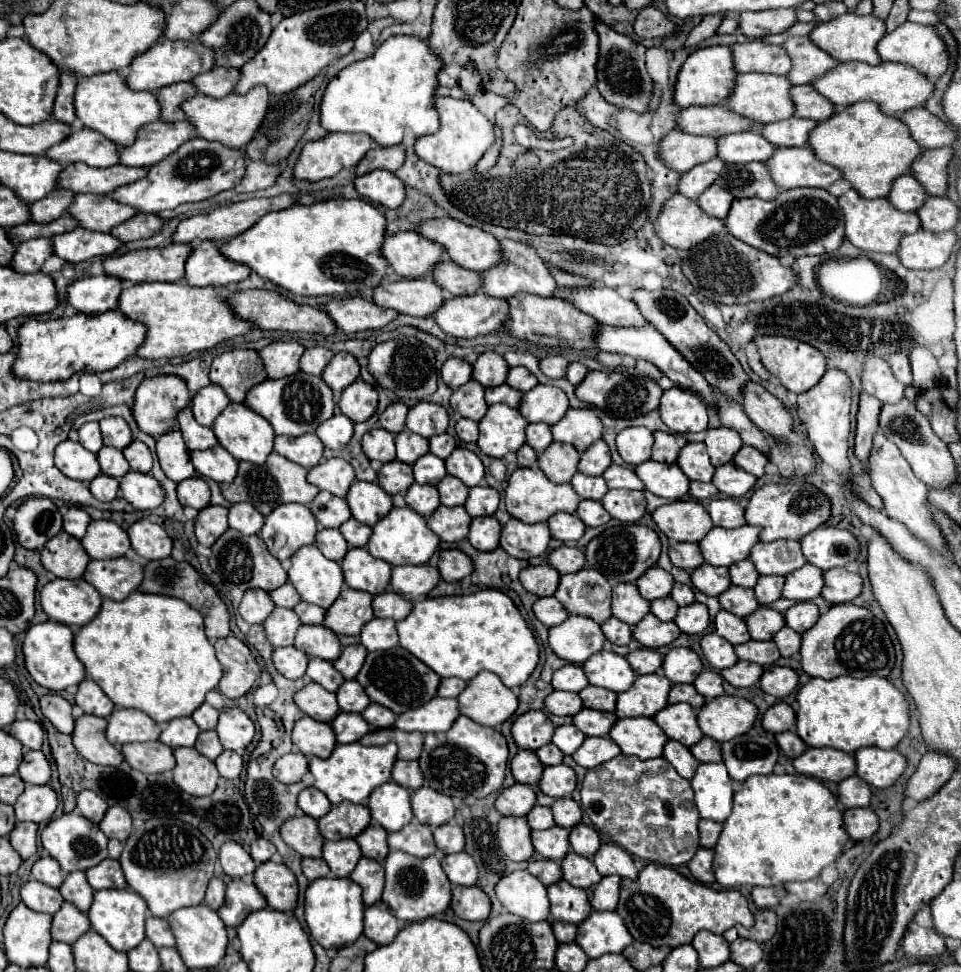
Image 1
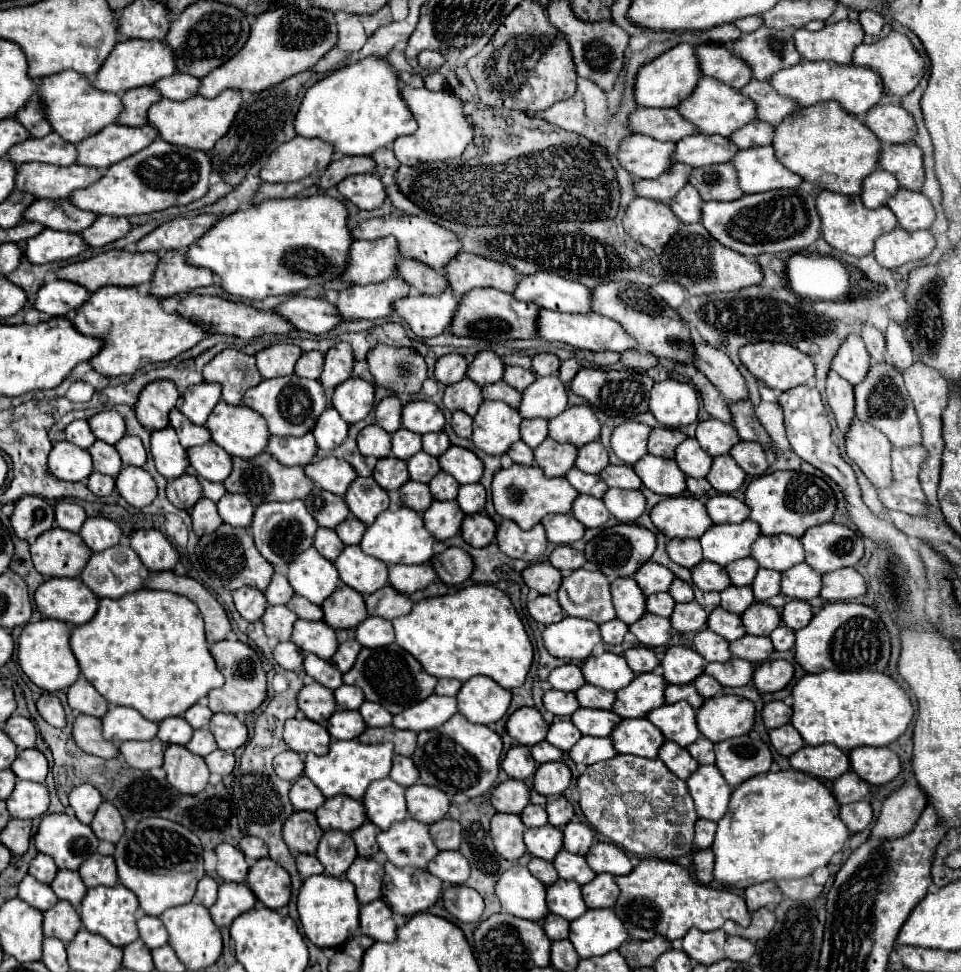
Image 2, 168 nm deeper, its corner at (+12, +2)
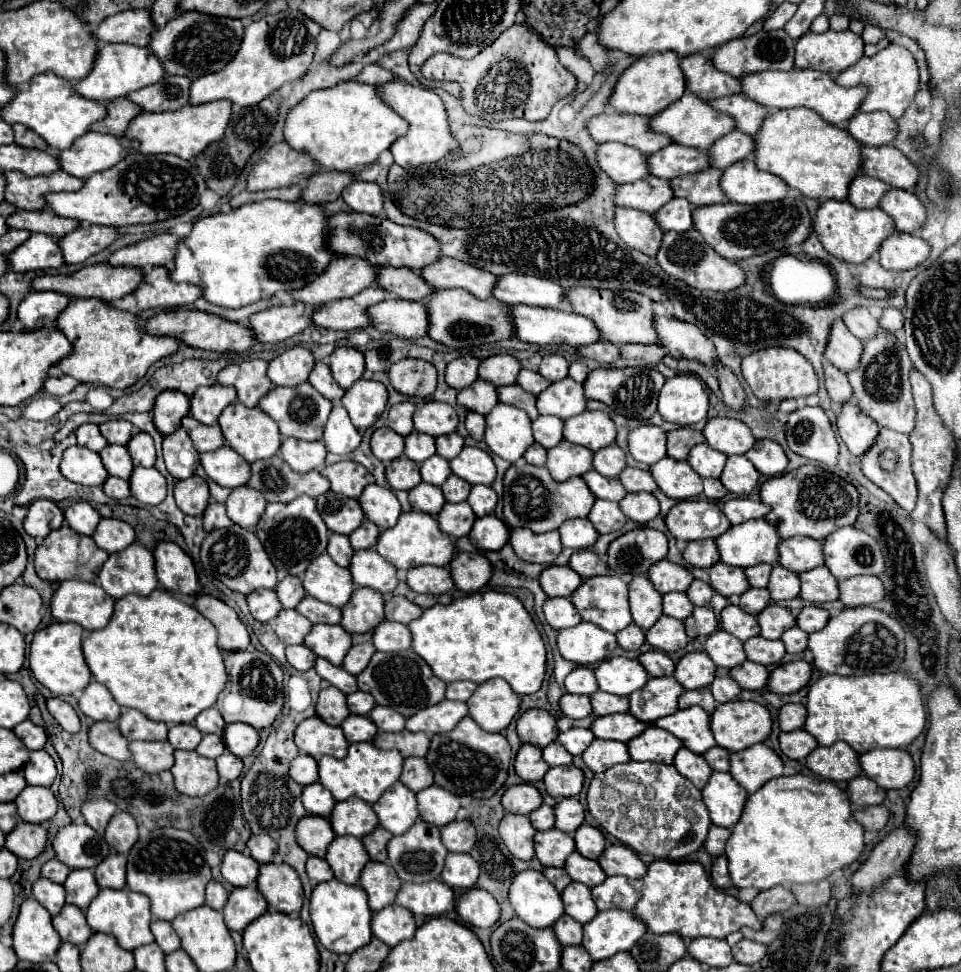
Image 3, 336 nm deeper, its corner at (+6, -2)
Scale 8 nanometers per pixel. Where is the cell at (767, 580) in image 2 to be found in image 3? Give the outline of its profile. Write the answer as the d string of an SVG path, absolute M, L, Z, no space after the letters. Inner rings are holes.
M776 564L772 570L772 576L770 576L768 590L772 594L772 602L796 598L800 594L800 576L796 572L784 570L784 566Z

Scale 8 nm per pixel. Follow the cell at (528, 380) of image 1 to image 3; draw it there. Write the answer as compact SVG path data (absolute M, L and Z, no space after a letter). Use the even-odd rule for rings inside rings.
M522 370L520 376L518 376L518 384L526 390L526 392L532 392L532 394L540 394L544 392L552 382L546 380L542 374L538 372L532 372L532 370Z

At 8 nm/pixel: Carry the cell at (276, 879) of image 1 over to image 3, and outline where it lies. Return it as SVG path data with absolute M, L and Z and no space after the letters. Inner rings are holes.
M264 864L258 874L258 890L268 900L270 910L284 914L300 912L304 904L304 890L296 870L288 864Z

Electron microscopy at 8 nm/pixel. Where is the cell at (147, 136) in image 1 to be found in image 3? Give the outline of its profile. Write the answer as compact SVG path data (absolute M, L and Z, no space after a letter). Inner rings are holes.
M84 134L68 150L56 154L58 164L64 172L84 180L96 170L108 170L128 154L124 142L108 134Z

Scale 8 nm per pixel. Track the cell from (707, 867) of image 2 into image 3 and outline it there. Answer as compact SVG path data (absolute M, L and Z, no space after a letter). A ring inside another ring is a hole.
M722 854L716 858L714 866L712 866L712 880L718 888L732 888L732 880L730 880L730 874L728 874L728 858Z

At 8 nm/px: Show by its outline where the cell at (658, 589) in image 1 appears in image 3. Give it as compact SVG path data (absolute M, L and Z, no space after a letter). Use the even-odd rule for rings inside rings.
M660 560L656 562L650 570L648 576L654 584L654 588L660 594L668 594L668 592L686 592L694 580L692 572L680 564L674 564L670 560Z

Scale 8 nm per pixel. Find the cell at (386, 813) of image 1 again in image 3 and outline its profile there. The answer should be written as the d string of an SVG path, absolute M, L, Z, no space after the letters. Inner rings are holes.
M396 782L390 786L376 804L372 804L378 822L382 828L392 832L394 836L404 834L416 820L418 820L418 810L416 810L416 794L408 790L402 782Z

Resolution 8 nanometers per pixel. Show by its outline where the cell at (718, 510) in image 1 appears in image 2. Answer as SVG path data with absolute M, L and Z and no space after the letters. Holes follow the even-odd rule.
M716 494L708 498L706 512L712 518L714 524L738 524L748 518L748 508L744 502L740 502L734 496L728 494Z

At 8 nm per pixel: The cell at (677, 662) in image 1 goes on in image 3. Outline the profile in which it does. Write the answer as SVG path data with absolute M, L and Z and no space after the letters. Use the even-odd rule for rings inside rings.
M690 652L676 664L674 676L686 690L696 690L710 686L714 680L714 672L716 666L706 652Z

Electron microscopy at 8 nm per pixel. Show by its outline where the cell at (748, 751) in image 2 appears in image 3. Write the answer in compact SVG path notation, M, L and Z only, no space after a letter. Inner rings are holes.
M756 744L752 748L746 748L744 752L732 754L730 766L730 774L736 778L736 782L752 794L768 780L782 776L784 764L772 748L768 748L766 744Z

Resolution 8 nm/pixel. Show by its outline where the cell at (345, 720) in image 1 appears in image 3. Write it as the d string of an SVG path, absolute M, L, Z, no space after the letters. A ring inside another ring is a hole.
M350 714L340 724L340 728L344 730L344 736L346 736L346 740L350 744L352 742L370 742L378 734L378 728L370 720L370 716L354 716L354 714Z

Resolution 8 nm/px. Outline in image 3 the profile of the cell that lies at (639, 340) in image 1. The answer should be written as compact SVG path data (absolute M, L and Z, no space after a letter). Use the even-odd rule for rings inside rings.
M510 306L508 316L514 324L514 338L530 344L570 344L570 346L584 346L598 342L600 336L596 334L596 326L588 322L588 318L582 318L580 314L568 312L568 310L554 310L554 308L534 308L534 306Z

